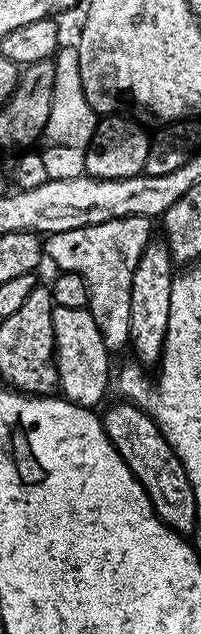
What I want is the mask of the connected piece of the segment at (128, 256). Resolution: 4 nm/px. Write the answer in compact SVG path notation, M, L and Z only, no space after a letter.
M124 216L68 232L56 232L45 240L44 255L59 267L59 272L77 273L88 291L90 287L88 310L95 319L103 324L118 323L121 319L123 322L124 312L130 306L134 270L142 252L152 242L150 225L152 219L148 216Z

